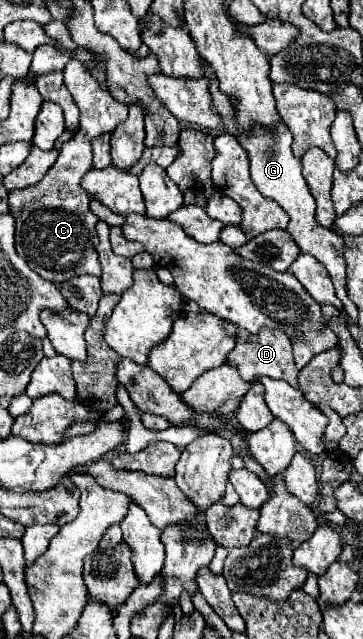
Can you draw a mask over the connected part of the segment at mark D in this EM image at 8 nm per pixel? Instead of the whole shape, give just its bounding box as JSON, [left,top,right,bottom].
[228,329,298,387]

